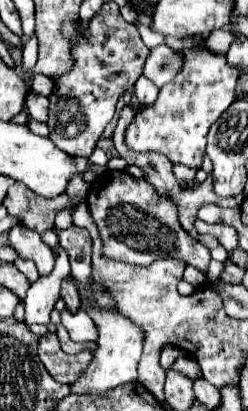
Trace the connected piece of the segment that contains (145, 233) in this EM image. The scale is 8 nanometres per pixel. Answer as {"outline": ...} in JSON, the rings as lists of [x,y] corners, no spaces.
{"outline":[[[107,171],[97,175],[89,187],[87,205],[103,237],[103,251],[107,257],[131,265],[147,265],[161,257],[175,257],[203,273],[207,271],[211,261],[209,249],[187,235],[179,223],[177,207],[171,203],[171,199],[159,195],[155,187],[143,179],[135,179],[125,171]]]}

